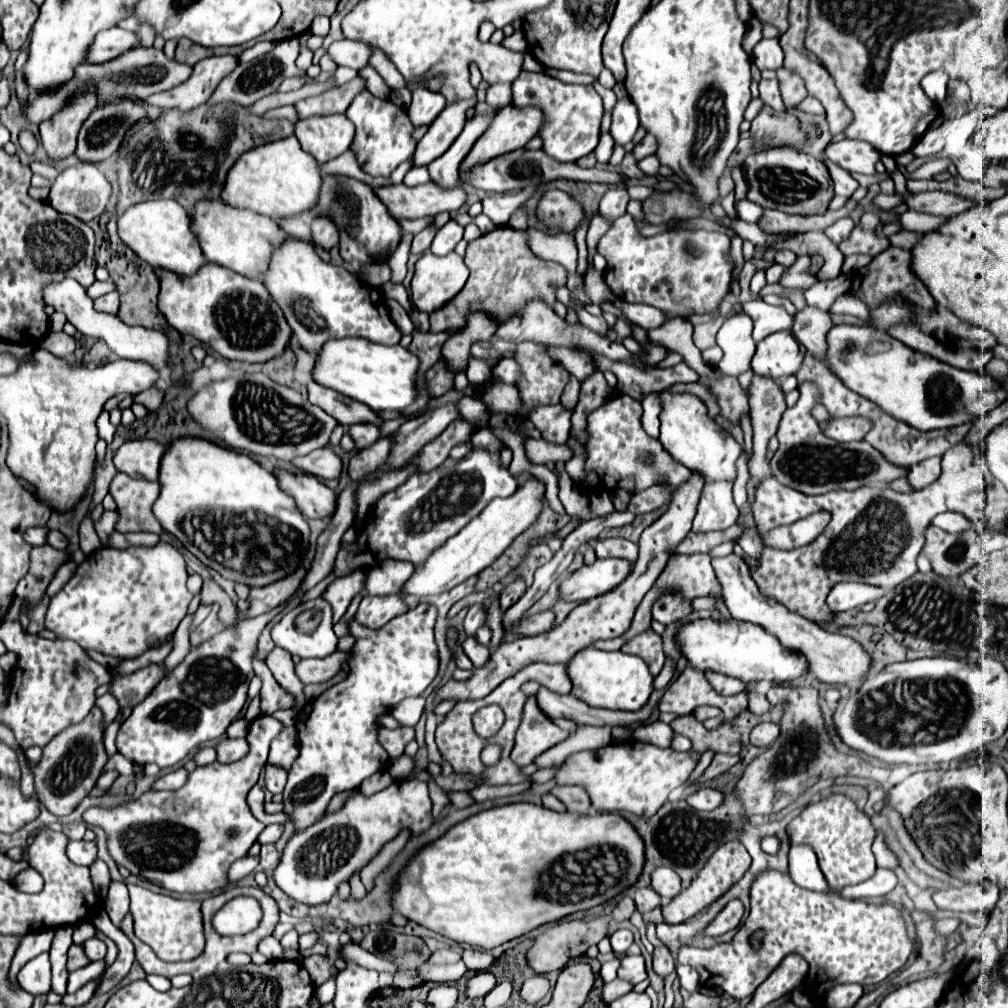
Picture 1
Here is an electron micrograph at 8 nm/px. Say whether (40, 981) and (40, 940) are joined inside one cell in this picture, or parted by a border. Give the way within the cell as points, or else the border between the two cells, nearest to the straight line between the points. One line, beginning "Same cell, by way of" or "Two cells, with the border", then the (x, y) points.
Two cells, with the border (17, 984), (16, 975), (19, 973), (19, 970), (34, 957), (48, 951)

